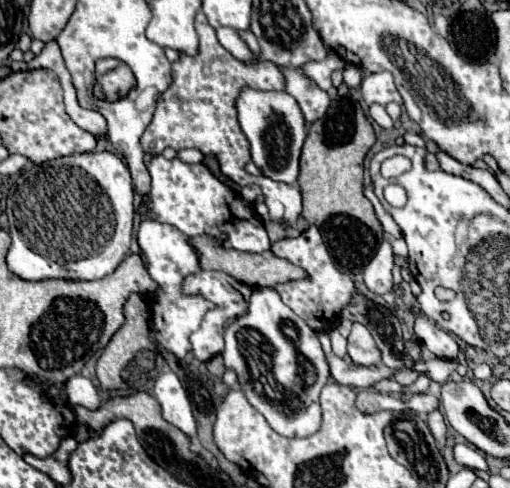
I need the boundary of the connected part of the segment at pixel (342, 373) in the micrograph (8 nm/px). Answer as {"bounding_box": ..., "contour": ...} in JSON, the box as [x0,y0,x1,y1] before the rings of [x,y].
{"bounding_box":[316,332,392,390],"contour":[[[318,332],[316,334],[322,350],[326,354],[326,360],[330,364],[330,376],[344,386],[352,386],[356,390],[362,388],[370,388],[374,386],[374,382],[384,380],[384,378],[392,378],[392,370],[386,366],[376,366],[376,368],[366,368],[366,366],[358,366],[358,364],[348,364],[342,358],[338,358],[332,348],[330,348],[330,336],[328,332]]]}

